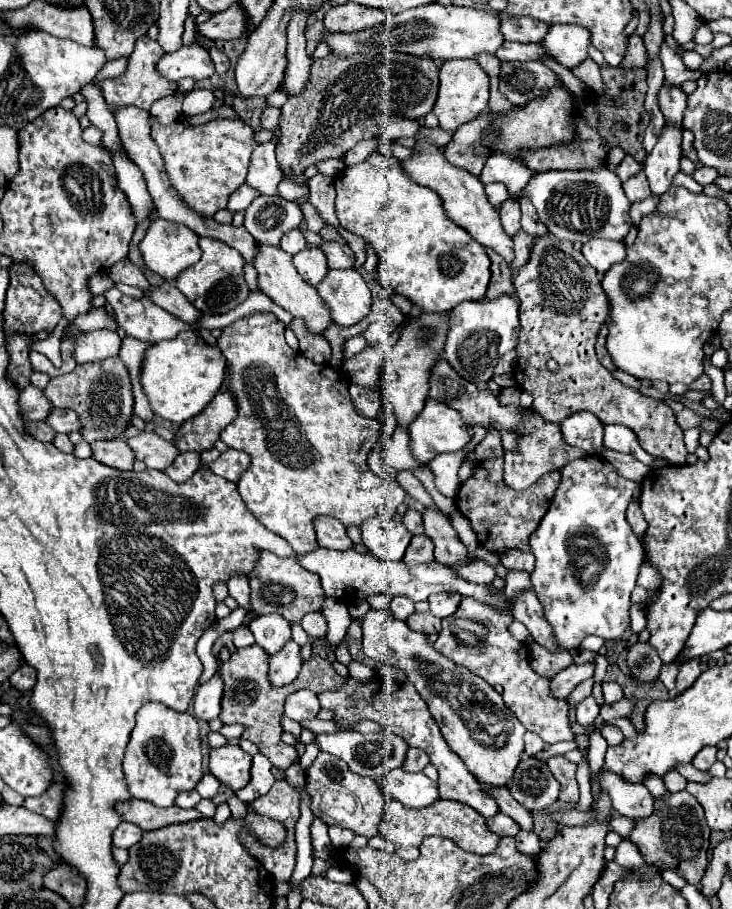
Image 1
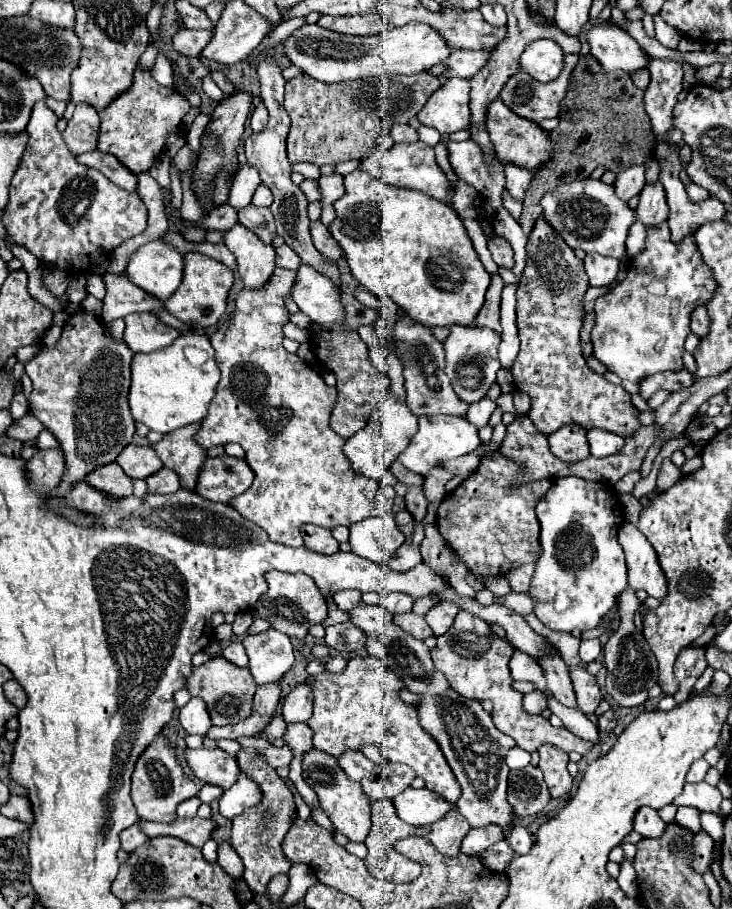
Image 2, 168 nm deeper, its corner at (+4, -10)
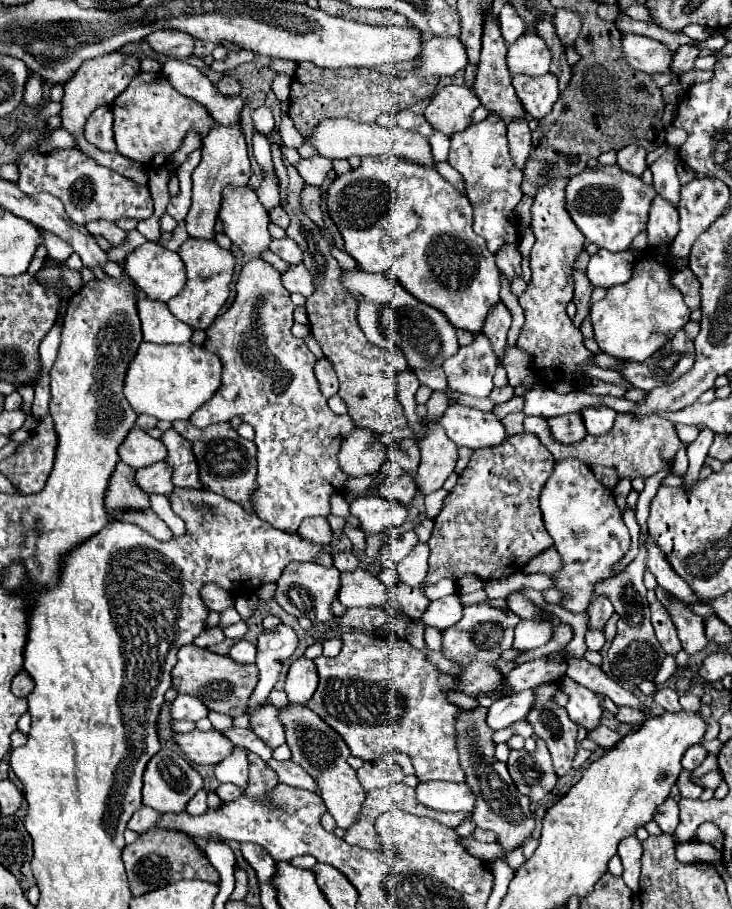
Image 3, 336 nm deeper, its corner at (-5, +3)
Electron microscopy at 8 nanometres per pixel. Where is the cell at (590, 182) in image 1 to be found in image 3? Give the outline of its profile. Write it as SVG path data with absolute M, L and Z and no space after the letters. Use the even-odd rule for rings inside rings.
M619 166L585 168L567 184L567 210L587 242L611 252L627 250L637 234L645 230L649 208L657 192L639 176L623 172Z

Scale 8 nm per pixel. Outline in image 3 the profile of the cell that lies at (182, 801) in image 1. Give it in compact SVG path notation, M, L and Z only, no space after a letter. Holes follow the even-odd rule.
M199 790L193 798L191 798L191 802L187 802L187 814L191 814L191 816L201 816L203 812L207 812L209 808L207 808L207 794L205 794L205 790Z

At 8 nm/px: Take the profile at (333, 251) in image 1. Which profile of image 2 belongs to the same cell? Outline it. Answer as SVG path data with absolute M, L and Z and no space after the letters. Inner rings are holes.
M320 221L310 223L310 233L312 233L314 247L320 251L322 257L326 257L326 261L338 263L344 257L342 247L338 245L338 241L334 241L334 237L330 235L330 231Z

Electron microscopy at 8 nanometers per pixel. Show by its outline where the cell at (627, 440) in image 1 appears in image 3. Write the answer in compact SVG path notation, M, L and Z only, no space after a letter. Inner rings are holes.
M595 404L595 406L583 408L579 414L581 414L583 422L585 422L587 432L593 434L593 436L599 436L603 432L609 432L609 428L611 428L617 412L613 408L609 408L609 406Z

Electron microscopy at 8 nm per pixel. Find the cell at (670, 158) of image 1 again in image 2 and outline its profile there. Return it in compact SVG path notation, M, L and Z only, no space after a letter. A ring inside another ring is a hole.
M646 183L640 191L640 203L636 207L636 221L644 225L660 225L668 217L666 209L666 191L662 183Z

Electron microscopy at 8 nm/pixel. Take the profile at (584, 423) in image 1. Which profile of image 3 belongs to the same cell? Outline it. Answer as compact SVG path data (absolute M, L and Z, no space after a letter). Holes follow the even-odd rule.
M577 412L555 416L555 418L549 418L547 422L549 422L553 438L563 442L563 444L571 444L575 440L583 440L583 434L587 434L587 430L583 428L583 420L579 420Z

